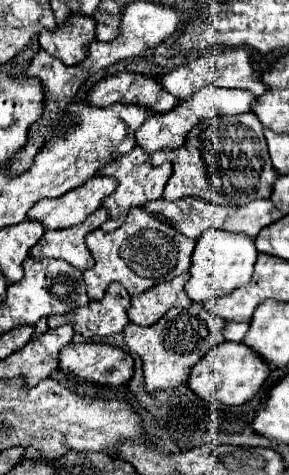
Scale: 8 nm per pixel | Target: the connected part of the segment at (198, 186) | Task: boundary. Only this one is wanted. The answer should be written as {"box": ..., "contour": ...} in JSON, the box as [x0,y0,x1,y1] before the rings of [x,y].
{"box":[152,120,206,200],"contour":[[[202,120],[190,130],[186,142],[180,148],[162,148],[152,154],[152,162],[160,166],[162,162],[172,162],[174,172],[164,188],[166,200],[178,200],[182,196],[198,196],[206,200],[206,164],[202,164]]]}

